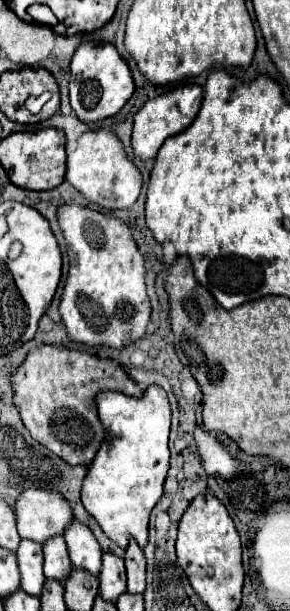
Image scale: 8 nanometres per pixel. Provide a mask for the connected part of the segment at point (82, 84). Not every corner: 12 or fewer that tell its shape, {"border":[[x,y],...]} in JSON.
{"border":[[83,43],[71,59],[79,121],[115,117],[135,85],[115,45]]}

